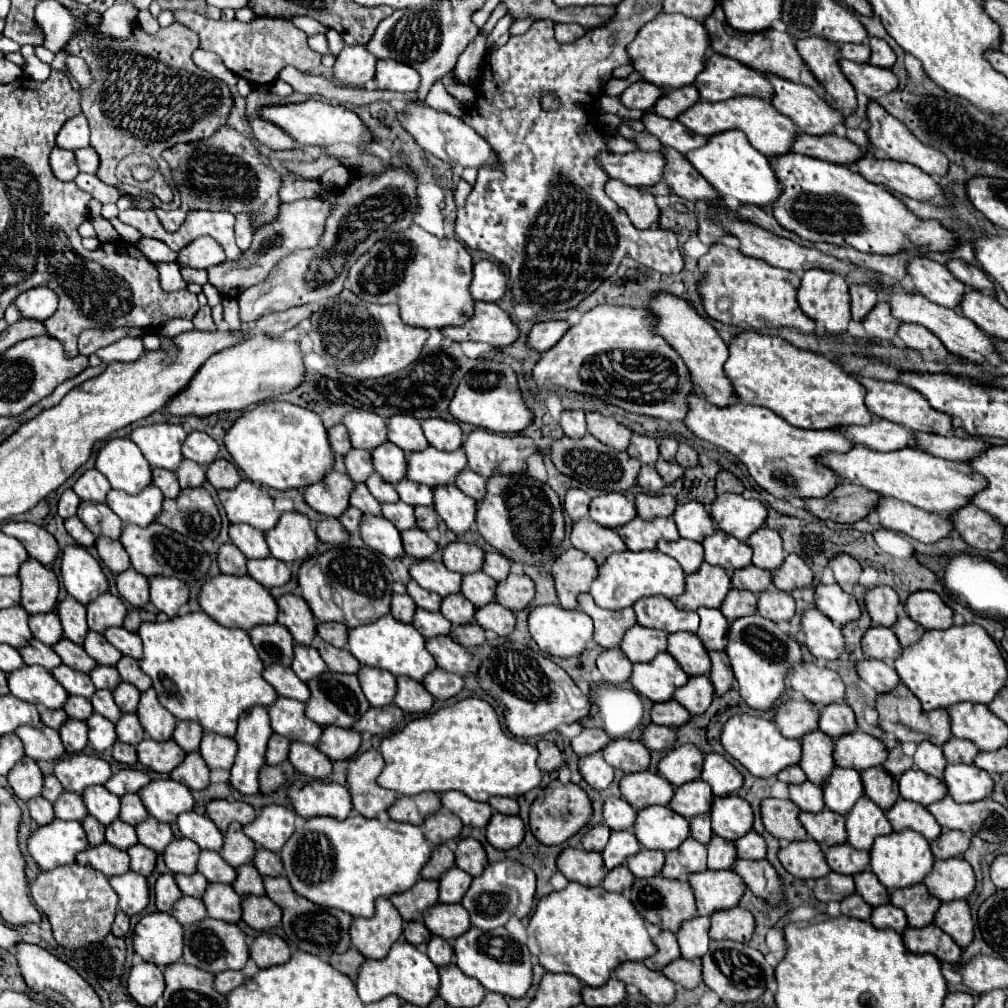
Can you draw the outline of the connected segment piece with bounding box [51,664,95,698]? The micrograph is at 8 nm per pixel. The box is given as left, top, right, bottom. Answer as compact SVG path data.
M65 664L57 666L51 670L51 674L57 678L57 682L73 696L85 696L85 698L91 698L93 692L95 692L95 686L91 684L91 678L89 674L85 672L79 672L79 670L73 670L73 668L67 668Z

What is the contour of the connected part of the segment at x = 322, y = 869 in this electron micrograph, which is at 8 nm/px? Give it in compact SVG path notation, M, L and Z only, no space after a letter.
M351 814L345 820L333 816L307 818L279 852L285 876L293 890L319 904L339 908L355 918L371 918L375 898L409 890L431 856L421 826L395 820L377 820Z

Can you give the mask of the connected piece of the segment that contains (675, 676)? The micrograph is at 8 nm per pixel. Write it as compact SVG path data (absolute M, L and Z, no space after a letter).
M661 652L651 662L633 664L629 682L651 702L667 702L671 700L675 688L683 686L687 678L689 676L679 668L679 664L675 664L675 658L667 652Z

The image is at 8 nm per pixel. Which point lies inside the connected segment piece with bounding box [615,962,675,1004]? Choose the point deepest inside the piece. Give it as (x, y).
(658, 988)

